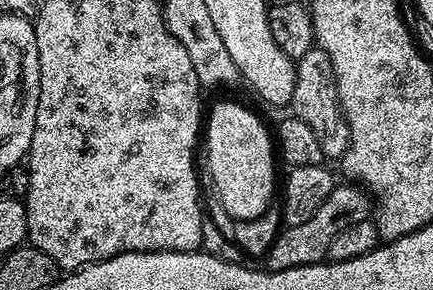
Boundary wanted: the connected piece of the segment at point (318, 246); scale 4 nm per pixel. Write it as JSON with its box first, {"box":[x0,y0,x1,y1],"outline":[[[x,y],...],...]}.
{"box":[263,181,371,271],"outline":[[[345,181],[334,186],[333,192],[315,209],[314,215],[303,225],[282,226],[277,239],[271,245],[271,249],[263,256],[263,263],[268,270],[282,271],[283,269],[295,269],[299,265],[315,265],[326,262],[331,241],[335,241],[338,233],[343,233],[343,229],[355,225],[359,221],[370,218],[371,199],[360,186],[352,182]]]}

